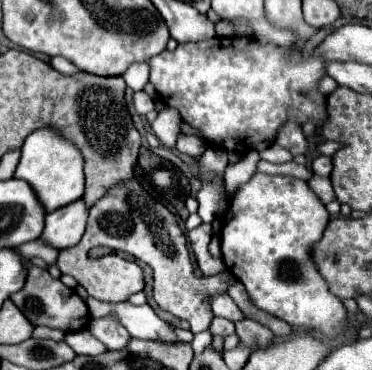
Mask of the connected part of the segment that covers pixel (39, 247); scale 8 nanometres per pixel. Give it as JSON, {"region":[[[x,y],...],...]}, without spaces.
{"region":[[[42,238],[32,240],[32,242],[24,244],[24,246],[19,246],[16,248],[16,251],[20,252],[20,254],[24,254],[26,260],[38,256],[38,258],[42,258],[46,264],[54,264],[54,262],[56,262],[56,256],[58,256],[58,250],[52,248],[50,244],[46,244]]]}

